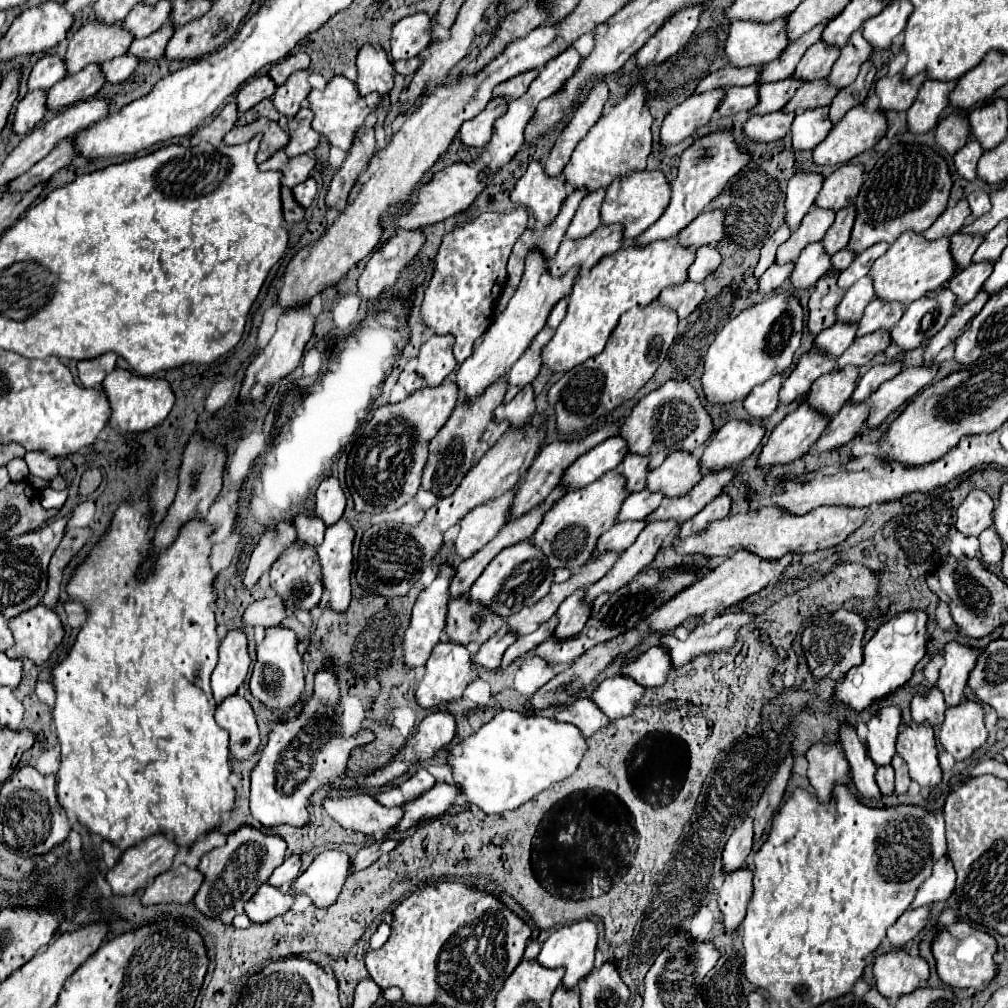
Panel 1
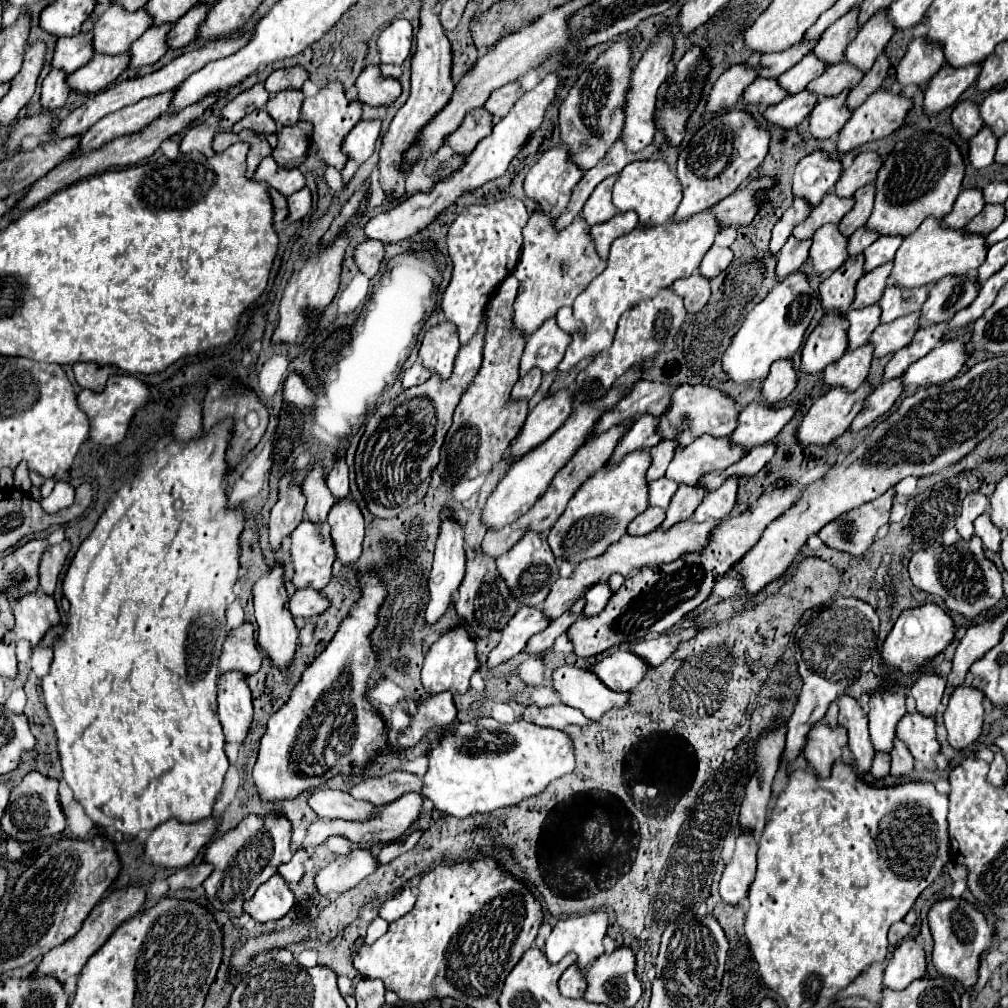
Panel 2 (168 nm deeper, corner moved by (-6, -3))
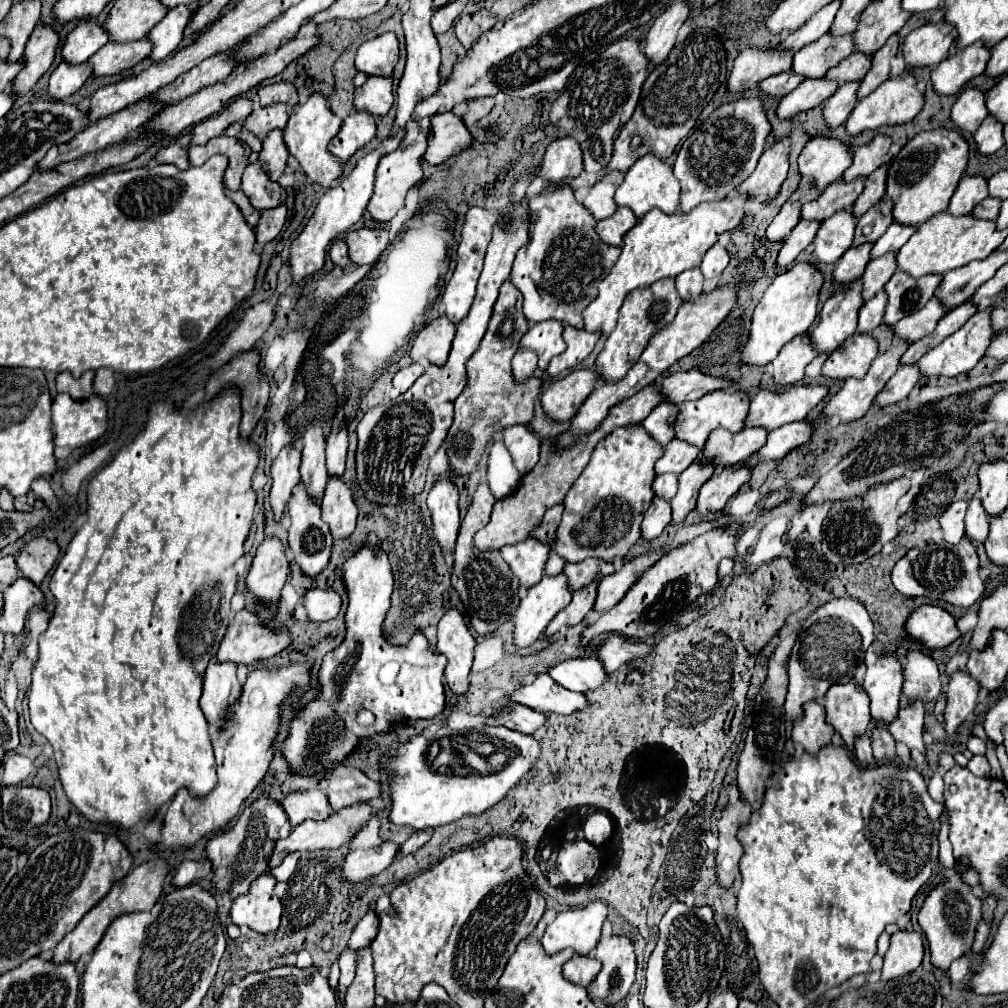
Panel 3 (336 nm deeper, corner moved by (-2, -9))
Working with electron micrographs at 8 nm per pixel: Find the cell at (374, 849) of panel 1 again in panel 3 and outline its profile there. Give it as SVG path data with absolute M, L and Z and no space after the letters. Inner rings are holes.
M416 831L416 833L412 833L412 837L410 839L406 839L402 845L400 845L400 857L404 857L404 855L410 855L410 853L414 853L414 851L418 851L424 843L428 843L428 839L430 839L430 833L428 831Z

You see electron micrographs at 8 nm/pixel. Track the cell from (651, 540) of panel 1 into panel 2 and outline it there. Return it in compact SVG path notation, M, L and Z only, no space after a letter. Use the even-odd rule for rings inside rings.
M696 483L696 485L680 485L676 495L670 501L668 515L666 515L666 519L664 519L664 523L660 527L668 529L678 521L690 519L694 515L696 507L700 505L700 501L704 499L704 495L706 495L706 487L700 485L700 483Z

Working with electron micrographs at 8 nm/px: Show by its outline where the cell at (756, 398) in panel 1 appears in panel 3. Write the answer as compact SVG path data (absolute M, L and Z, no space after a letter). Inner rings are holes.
M798 335L796 341L790 341L780 349L778 357L772 361L772 377L776 387L788 387L798 383L804 377L806 365L816 357L808 335Z

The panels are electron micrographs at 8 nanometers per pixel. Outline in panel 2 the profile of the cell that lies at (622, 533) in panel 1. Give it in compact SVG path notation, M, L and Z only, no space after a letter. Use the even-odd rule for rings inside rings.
M648 507L644 513L640 513L630 525L628 525L628 535L646 535L648 531L654 531L656 527L662 525L666 519L666 509L662 507Z

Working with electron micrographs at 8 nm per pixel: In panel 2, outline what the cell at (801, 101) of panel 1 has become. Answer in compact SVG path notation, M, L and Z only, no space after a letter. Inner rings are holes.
M834 63L828 65L828 69L818 79L808 83L808 91L820 97L832 97L844 89L852 89L854 85L858 85L862 77L864 73L858 67L850 63Z

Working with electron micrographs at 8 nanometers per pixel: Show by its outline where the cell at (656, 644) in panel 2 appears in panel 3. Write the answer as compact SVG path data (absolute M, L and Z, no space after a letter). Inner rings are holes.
M616 635L616 637L610 637L604 641L604 645L596 651L596 657L600 661L604 659L604 667L608 669L608 673L612 673L630 661L646 657L652 651L654 651L654 647L648 643L634 643L634 641L628 641L624 637Z

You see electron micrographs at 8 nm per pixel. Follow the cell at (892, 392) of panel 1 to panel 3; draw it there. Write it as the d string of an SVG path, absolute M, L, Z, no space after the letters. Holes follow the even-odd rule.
M992 305L976 311L966 323L962 329L958 329L956 333L952 333L950 337L946 337L940 345L936 345L936 349L930 349L916 365L920 369L920 373L924 377L940 377L940 375L946 375L946 377L958 377L960 373L966 373L970 371L980 359L982 355L986 353L990 341L994 339L994 331L990 327L990 309Z

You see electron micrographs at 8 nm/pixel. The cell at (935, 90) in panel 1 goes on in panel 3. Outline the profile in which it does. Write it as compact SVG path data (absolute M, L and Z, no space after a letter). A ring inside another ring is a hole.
M972 45L972 49L964 49L964 53L958 53L958 49L952 49L952 53L932 71L932 85L936 95L956 95L972 77L978 77L984 73L986 63L990 57L990 49L980 49L980 45Z

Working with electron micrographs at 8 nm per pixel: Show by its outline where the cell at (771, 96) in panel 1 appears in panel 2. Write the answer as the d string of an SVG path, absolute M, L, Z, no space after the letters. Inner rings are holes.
M808 53L800 63L796 63L796 67L790 67L788 71L784 71L784 75L780 75L778 83L790 93L798 93L802 91L812 79L816 79L818 75L824 73L828 65L824 61L820 61L814 53Z

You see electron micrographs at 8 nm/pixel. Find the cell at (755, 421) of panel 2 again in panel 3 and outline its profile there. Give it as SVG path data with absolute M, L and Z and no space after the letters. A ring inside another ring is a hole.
M790 385L784 391L760 391L750 401L750 413L746 427L764 427L768 431L778 429L784 423L802 421L810 409L814 409L828 393L822 385Z

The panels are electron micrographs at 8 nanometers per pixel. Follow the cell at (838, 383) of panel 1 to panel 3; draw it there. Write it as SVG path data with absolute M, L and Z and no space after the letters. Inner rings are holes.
M854 333L840 349L828 355L822 365L822 375L830 379L862 379L878 353L878 343L872 335Z

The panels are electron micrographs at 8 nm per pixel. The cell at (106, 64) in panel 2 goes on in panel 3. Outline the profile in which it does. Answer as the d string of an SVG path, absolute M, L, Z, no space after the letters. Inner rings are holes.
M108 41L96 55L88 59L94 77L108 77L132 69L138 61L150 55L150 41L132 41L132 43L112 43Z

